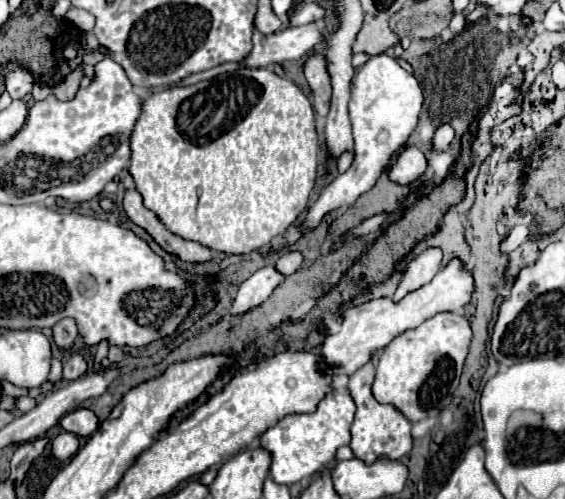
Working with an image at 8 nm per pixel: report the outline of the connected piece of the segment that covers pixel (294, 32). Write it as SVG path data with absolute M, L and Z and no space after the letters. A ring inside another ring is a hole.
M319 19L315 23L307 23L303 27L285 27L277 33L263 35L259 31L253 33L253 51L241 61L245 67L271 67L273 63L285 63L289 59L301 59L307 55L327 33L327 19Z

